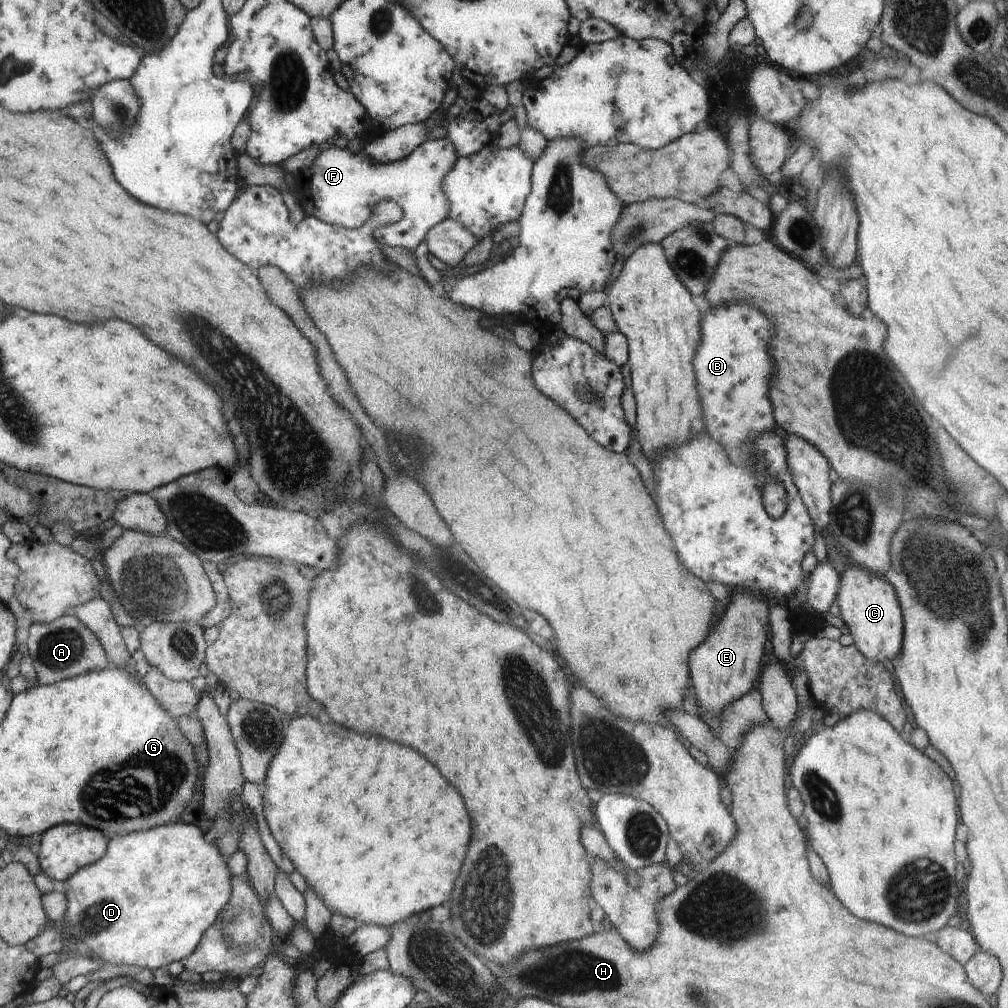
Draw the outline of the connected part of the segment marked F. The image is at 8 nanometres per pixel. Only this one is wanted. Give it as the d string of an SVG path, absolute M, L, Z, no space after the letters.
M448 137L428 139L405 159L386 164L374 163L363 150L353 154L347 148L330 145L313 160L308 170L296 176L296 194L300 196L299 203L306 216L347 229L367 223L379 200L394 199L403 208L404 216L391 225L376 227L373 237L379 244L402 247L414 253L426 233L449 217L449 198L443 192L443 180L458 157Z

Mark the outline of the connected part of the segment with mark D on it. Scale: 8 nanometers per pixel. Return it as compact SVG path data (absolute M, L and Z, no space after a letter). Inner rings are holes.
M176 822L144 832L132 832L107 841L105 855L91 865L77 870L65 881L65 913L68 934L80 940L92 955L107 965L130 964L140 970L155 971L190 956L202 935L220 916L230 898L231 874L216 842L208 843L198 826Z

